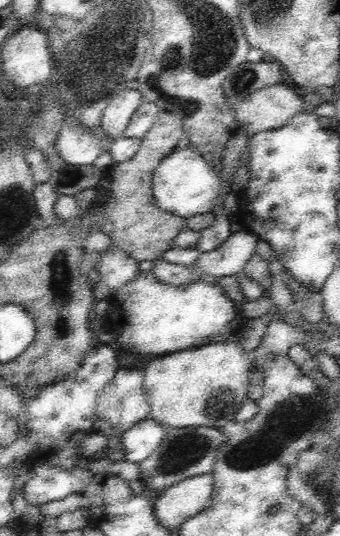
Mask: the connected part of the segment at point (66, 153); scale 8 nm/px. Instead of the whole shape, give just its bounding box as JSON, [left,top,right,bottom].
[55,120,103,165]

